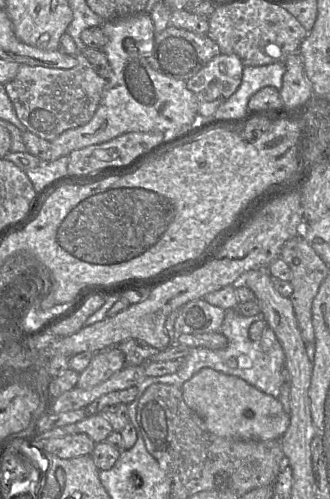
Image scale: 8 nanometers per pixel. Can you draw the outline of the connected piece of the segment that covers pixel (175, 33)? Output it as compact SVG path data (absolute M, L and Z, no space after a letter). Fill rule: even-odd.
M170 25L162 32L155 33L153 50L148 59L157 72L173 79L187 81L219 54L219 46L207 34L197 34Z

